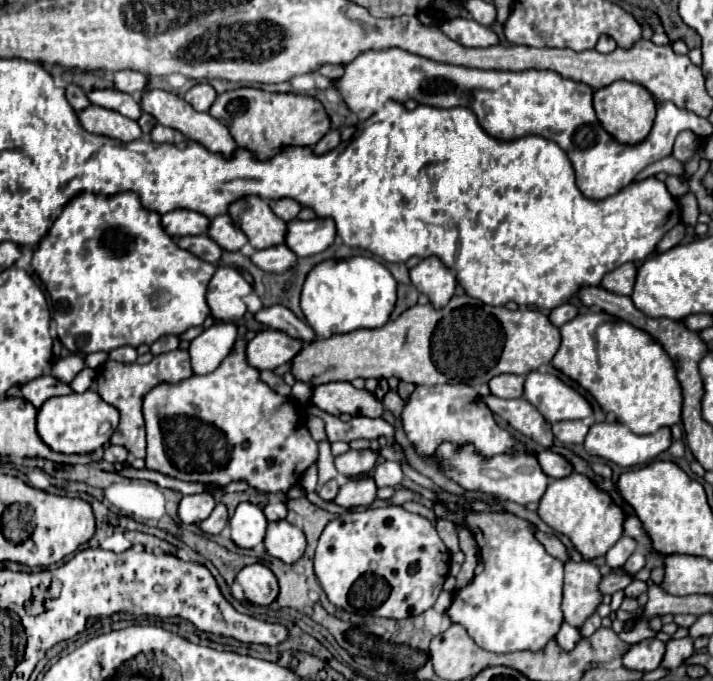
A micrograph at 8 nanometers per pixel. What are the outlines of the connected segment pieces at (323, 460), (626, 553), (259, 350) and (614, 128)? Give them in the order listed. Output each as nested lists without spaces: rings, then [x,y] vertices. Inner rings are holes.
[[[318,442],[320,448],[320,456],[318,456],[318,486],[326,484],[328,480],[332,480],[338,472],[334,468],[334,458],[330,454],[330,442]]]
[[[622,536],[622,538],[608,550],[608,554],[606,554],[606,564],[608,564],[610,568],[620,568],[620,566],[624,566],[626,560],[630,558],[630,554],[636,550],[636,546],[638,546],[638,542],[636,542],[634,538]]]
[[[262,330],[246,344],[246,360],[256,370],[274,370],[290,362],[302,348],[300,340],[280,330]]]
[[[618,80],[612,82],[610,86],[604,86],[600,90],[594,92],[594,110],[596,116],[602,124],[602,128],[620,144],[640,144],[646,140],[646,136],[652,130],[654,118],[656,118],[656,102],[652,98],[652,94],[634,82],[626,82],[626,80]]]

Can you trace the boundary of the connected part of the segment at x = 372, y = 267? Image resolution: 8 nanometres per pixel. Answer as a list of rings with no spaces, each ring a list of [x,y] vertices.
[[[354,256],[346,260],[324,260],[316,264],[302,286],[300,306],[306,322],[320,338],[348,334],[360,328],[382,328],[396,304],[396,280],[388,268],[372,258]]]

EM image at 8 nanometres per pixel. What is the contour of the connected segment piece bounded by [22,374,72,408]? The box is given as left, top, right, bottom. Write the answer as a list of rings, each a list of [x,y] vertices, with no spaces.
[[[50,374],[40,376],[40,378],[36,378],[36,380],[32,380],[32,382],[28,382],[28,384],[22,386],[24,400],[28,400],[36,408],[40,408],[48,398],[66,396],[66,394],[72,394],[72,388],[68,384],[58,382]]]

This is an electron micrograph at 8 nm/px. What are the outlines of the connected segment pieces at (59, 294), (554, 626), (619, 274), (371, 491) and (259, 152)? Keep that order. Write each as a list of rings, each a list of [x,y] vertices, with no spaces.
[[[122,192],[116,196],[80,194],[68,202],[56,218],[46,238],[32,256],[32,268],[52,298],[52,320],[56,322],[60,342],[72,354],[110,352],[120,346],[154,344],[160,336],[182,334],[192,326],[202,326],[210,316],[206,288],[216,266],[204,262],[176,246],[164,232],[160,214],[144,210],[138,194]]]
[[[436,504],[434,514],[472,530],[484,562],[484,572],[474,576],[468,586],[454,592],[452,604],[446,610],[448,618],[462,624],[480,648],[494,654],[524,650],[536,652],[554,640],[564,624],[564,614],[560,608],[564,564],[558,558],[552,558],[534,538],[534,532],[530,532],[530,522],[510,512],[450,512],[442,504]]]
[[[622,264],[604,276],[600,286],[614,292],[614,294],[630,296],[632,288],[634,288],[634,280],[636,280],[636,266],[634,264]]]
[[[352,478],[344,486],[340,486],[334,504],[340,508],[358,508],[368,506],[376,498],[376,484],[372,478]]]
[[[236,88],[218,94],[210,114],[230,130],[238,146],[248,146],[256,158],[272,158],[280,146],[312,148],[330,128],[324,106],[316,98],[298,94],[272,94],[256,88]]]

